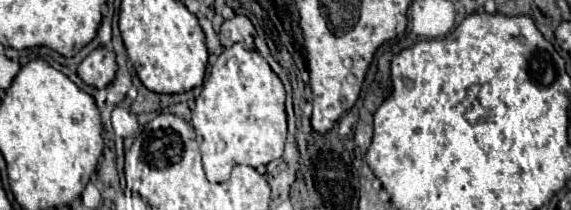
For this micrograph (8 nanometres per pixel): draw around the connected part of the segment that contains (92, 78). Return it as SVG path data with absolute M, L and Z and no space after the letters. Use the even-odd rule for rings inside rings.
M96 49L92 51L80 65L78 65L78 77L92 87L106 87L110 81L114 81L116 73L116 55L108 49Z

